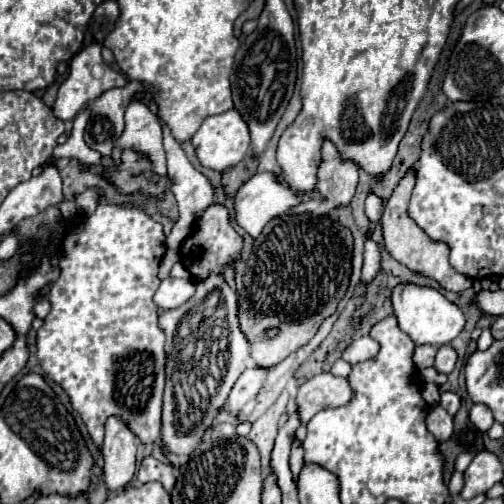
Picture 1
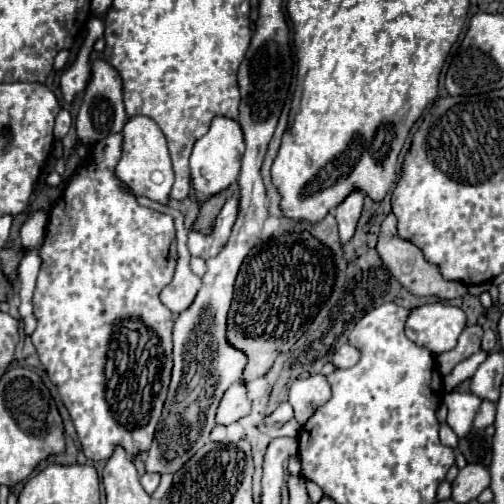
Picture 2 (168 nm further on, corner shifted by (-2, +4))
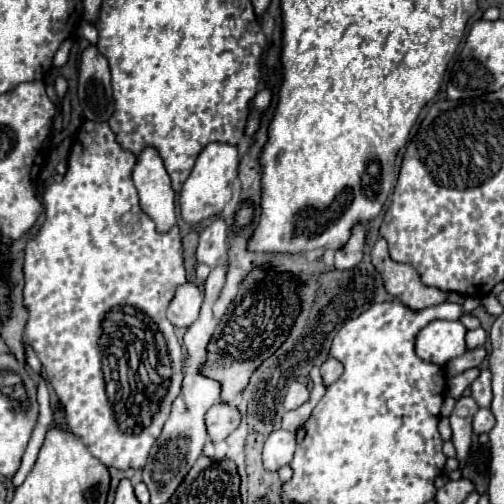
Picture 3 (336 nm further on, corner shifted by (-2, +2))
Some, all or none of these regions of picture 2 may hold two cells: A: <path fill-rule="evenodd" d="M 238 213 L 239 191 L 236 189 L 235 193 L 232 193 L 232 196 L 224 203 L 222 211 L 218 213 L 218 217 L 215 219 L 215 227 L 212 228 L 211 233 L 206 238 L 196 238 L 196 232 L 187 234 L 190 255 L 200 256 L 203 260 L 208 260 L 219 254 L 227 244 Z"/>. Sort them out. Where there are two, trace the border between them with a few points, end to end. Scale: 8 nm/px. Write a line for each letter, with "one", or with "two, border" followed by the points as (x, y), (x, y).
A: one

